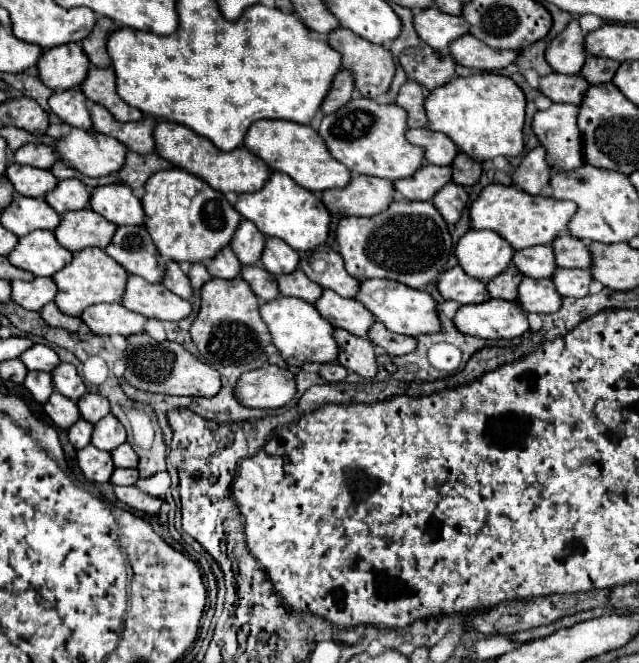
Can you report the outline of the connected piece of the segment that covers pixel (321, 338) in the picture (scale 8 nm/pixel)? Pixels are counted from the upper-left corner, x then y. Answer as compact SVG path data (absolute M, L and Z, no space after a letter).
M280 296L260 306L260 316L268 324L272 342L276 344L276 348L282 352L282 358L290 366L302 366L302 362L306 360L324 364L324 362L334 362L338 358L334 326L326 318L322 318L322 314L314 308L316 308L314 304L288 296Z

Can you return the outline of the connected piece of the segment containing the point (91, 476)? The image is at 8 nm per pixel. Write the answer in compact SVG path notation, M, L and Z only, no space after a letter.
M86 446L82 450L78 450L78 466L82 468L84 476L92 482L110 482L112 478L112 470L114 470L114 462L112 462L112 454L110 452L102 452L96 446Z

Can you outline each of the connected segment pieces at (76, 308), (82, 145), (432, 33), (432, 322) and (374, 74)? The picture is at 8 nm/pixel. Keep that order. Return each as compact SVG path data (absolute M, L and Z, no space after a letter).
M84 248L74 254L74 260L68 266L64 266L64 270L52 276L52 280L56 280L58 286L54 302L64 314L70 316L80 316L92 304L120 302L120 298L124 296L128 276L130 274L120 264L112 262L112 258L108 258L108 254L104 254L102 248Z
M72 128L68 136L56 142L54 148L60 158L68 158L72 168L92 178L118 172L126 164L128 152L128 148L120 146L114 138L80 128Z
M426 8L414 16L414 28L418 36L432 48L444 50L456 38L468 34L468 22L460 16L444 14L436 8Z
M364 280L360 284L360 292L356 296L368 310L394 334L420 336L420 334L436 334L442 330L440 316L436 310L436 300L426 290L416 290L392 280Z
M336 28L336 30L332 30L330 38L328 38L328 44L342 54L342 66L352 70L356 88L362 92L362 96L376 98L376 96L380 96L380 94L384 94L384 92L390 90L392 78L396 74L396 64L394 64L394 58L392 58L390 50L386 50L380 44L368 42L368 40L360 38L358 34L352 34L348 28Z

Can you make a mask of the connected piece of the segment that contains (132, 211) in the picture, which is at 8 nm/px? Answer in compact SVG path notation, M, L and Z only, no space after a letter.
M108 184L92 192L90 208L118 226L144 224L144 208L126 184Z

